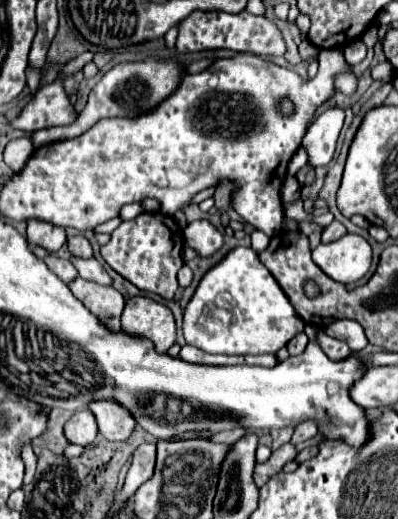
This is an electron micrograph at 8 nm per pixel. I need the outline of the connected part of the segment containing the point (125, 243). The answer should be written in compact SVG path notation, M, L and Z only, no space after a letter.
M141 213L133 221L123 221L113 233L111 241L101 247L105 263L123 279L141 291L151 291L163 299L173 299L177 291L177 271L183 267L183 231L171 217L161 213Z

